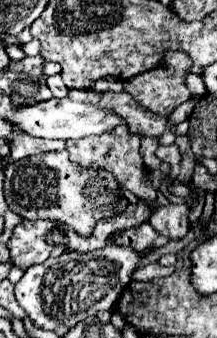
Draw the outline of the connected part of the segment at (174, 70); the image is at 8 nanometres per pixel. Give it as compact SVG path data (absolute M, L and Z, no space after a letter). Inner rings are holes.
M165 51L159 67L143 71L131 79L125 79L123 87L137 103L143 103L143 107L147 107L151 111L159 111L159 115L169 115L177 105L181 105L183 101L187 101L191 97L191 91L185 85L185 79L191 73L191 67L193 67L193 59L187 53Z

